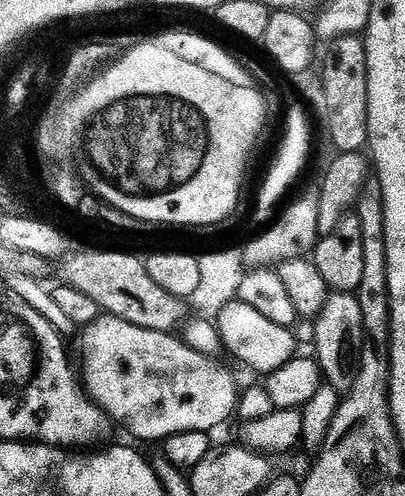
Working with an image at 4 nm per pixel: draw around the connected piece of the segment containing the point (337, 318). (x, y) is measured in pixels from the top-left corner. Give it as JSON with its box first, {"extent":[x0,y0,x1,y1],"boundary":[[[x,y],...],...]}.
{"extent":[314,292,366,395],"boundary":[[[329,292],[326,307],[322,307],[320,314],[315,317],[314,325],[316,325],[316,350],[314,350],[314,356],[320,365],[323,380],[335,393],[346,395],[354,387],[354,379],[360,370],[360,356],[363,355],[366,348],[362,307],[358,307],[358,299],[355,293]]]}

